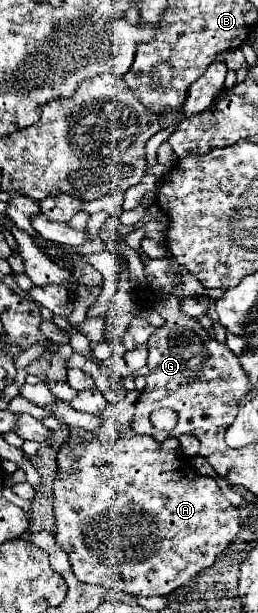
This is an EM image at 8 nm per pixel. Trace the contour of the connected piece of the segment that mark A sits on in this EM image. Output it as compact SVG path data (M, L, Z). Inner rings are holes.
M119 401L115 407L109 407L105 413L101 413L101 427L99 431L95 431L97 439L93 443L85 443L85 445L75 445L75 453L77 453L77 459L79 459L79 473L75 477L67 477L67 479L59 479L59 475L55 475L55 481L53 481L53 512L55 517L55 525L57 528L55 539L57 545L69 555L69 559L73 561L73 573L77 575L79 581L83 583L93 583L93 585L107 585L109 589L119 589L119 591L125 591L125 593L131 593L131 595L137 595L137 597L153 597L153 595L167 595L167 593L173 593L179 585L191 581L199 571L207 569L213 565L215 557L227 549L227 545L235 539L235 535L239 533L239 511L223 497L221 489L217 487L215 479L209 479L209 477L203 477L203 475L197 475L191 471L191 467L185 463L183 457L175 455L175 453L161 453L159 451L159 443L149 437L149 435L131 435L131 433L125 433L127 429L121 429L121 427L129 427L131 425L131 401ZM87 567L93 567L91 575L87 575ZM99 569L107 571L107 577L105 573L99 575Z

